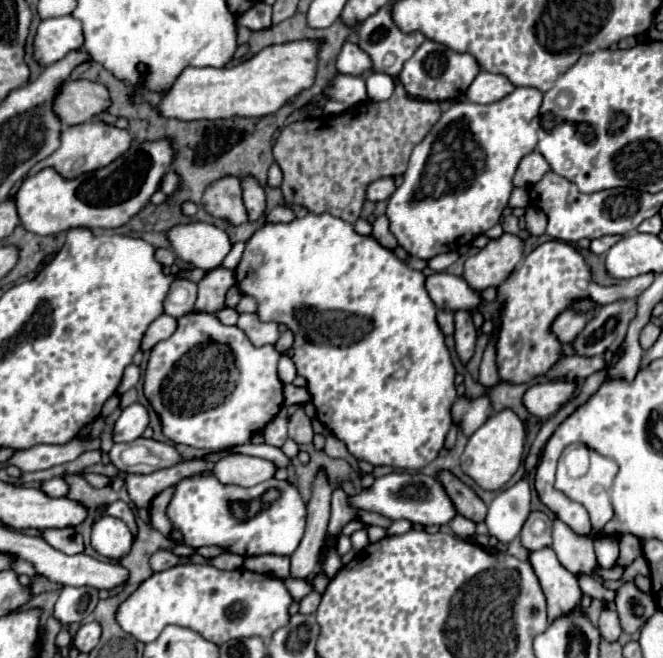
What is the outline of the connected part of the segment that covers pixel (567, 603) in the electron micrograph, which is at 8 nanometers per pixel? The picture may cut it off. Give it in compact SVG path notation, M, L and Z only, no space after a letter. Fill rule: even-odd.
M552 548L534 550L528 554L528 562L540 580L542 592L548 602L548 620L556 620L560 612L568 612L572 604L580 604L582 592L578 588L576 576L568 572L558 560Z

